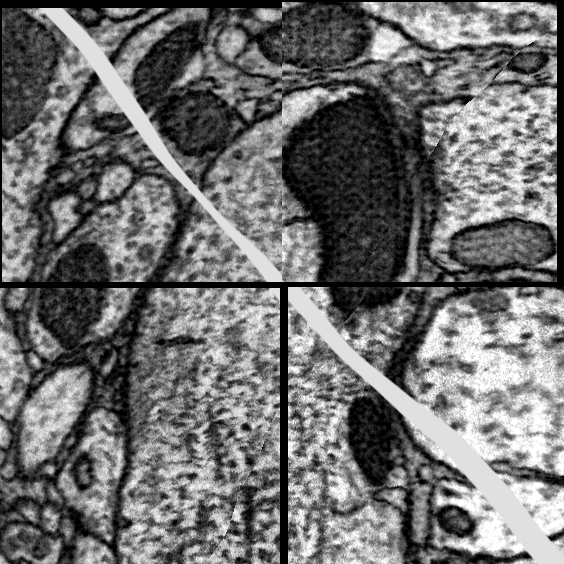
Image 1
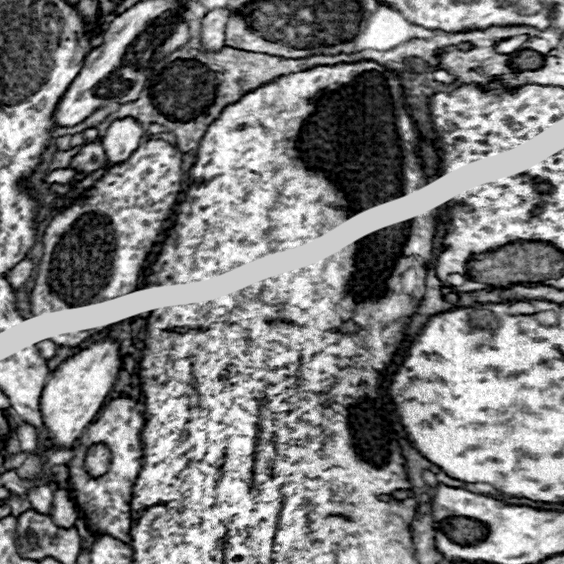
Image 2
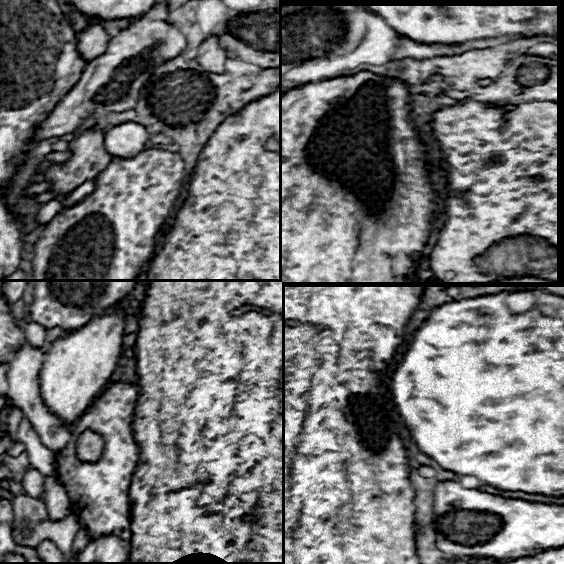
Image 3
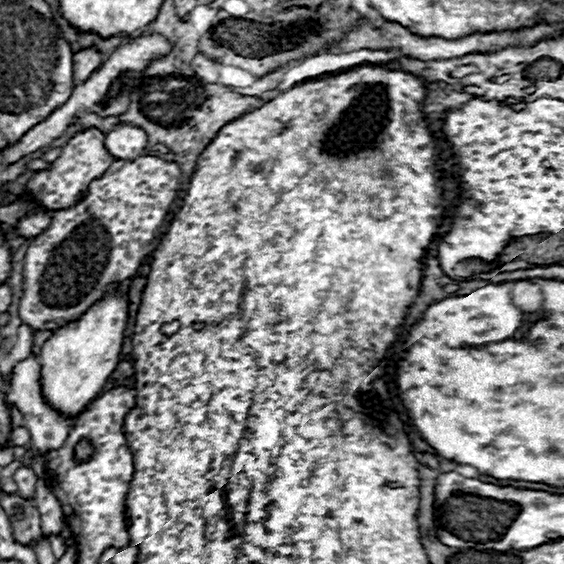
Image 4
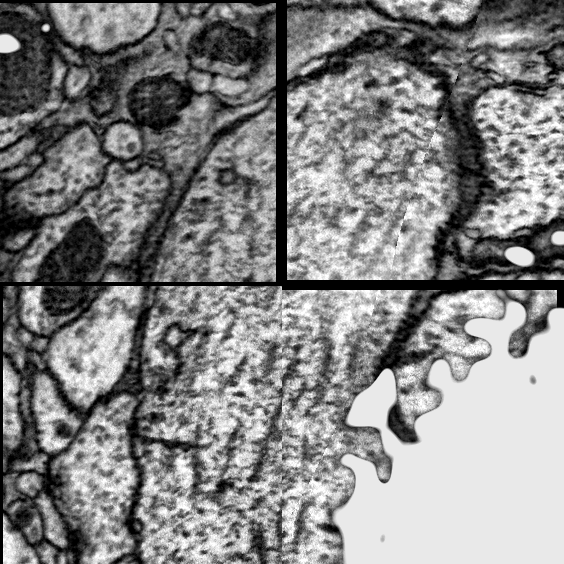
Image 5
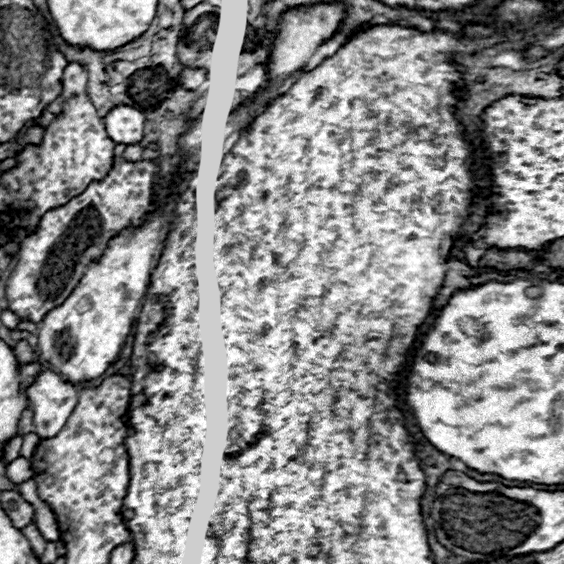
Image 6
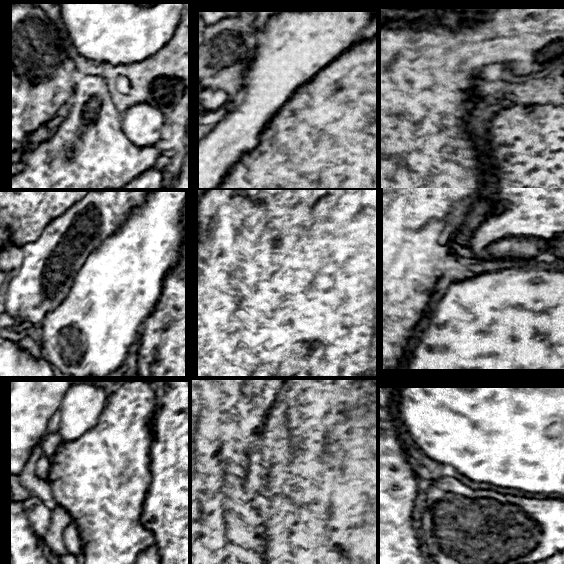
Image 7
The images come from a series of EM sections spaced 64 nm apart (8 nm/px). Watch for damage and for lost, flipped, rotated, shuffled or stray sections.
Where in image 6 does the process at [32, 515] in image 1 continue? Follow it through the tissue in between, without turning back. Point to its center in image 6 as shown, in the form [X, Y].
[21, 471]

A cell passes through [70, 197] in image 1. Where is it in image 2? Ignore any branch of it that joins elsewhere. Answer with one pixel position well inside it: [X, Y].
[66, 177]

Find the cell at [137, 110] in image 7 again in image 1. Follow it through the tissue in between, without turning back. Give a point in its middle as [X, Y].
[114, 179]

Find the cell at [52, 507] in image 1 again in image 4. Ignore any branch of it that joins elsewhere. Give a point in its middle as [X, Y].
[51, 514]

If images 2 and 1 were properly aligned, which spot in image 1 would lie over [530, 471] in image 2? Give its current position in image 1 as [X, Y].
[544, 448]

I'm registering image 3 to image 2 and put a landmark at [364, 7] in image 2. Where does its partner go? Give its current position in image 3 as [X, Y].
[360, 22]

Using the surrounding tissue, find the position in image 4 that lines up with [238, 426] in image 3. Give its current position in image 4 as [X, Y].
[232, 432]

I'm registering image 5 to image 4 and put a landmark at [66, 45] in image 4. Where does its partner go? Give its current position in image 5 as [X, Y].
[62, 51]

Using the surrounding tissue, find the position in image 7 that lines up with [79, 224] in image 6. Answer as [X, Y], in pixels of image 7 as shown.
[79, 228]

